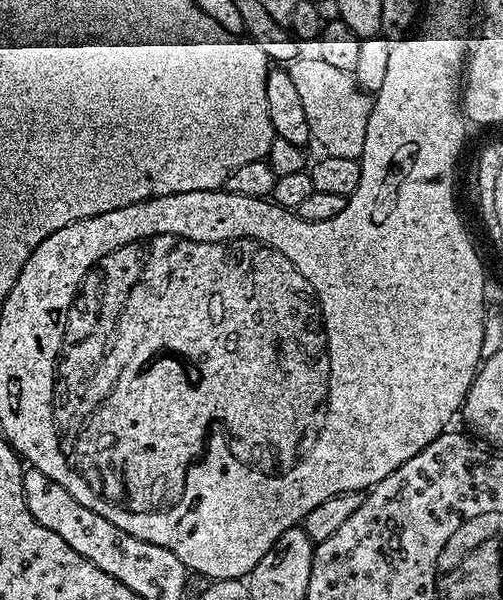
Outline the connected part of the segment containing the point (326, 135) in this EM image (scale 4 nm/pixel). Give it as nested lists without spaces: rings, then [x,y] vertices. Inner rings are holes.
[[[316,55],[307,57],[292,62],[291,74],[310,123],[312,140],[325,145],[324,152],[329,155],[361,154],[367,119],[373,110],[370,94],[358,87],[352,73],[331,67]]]

